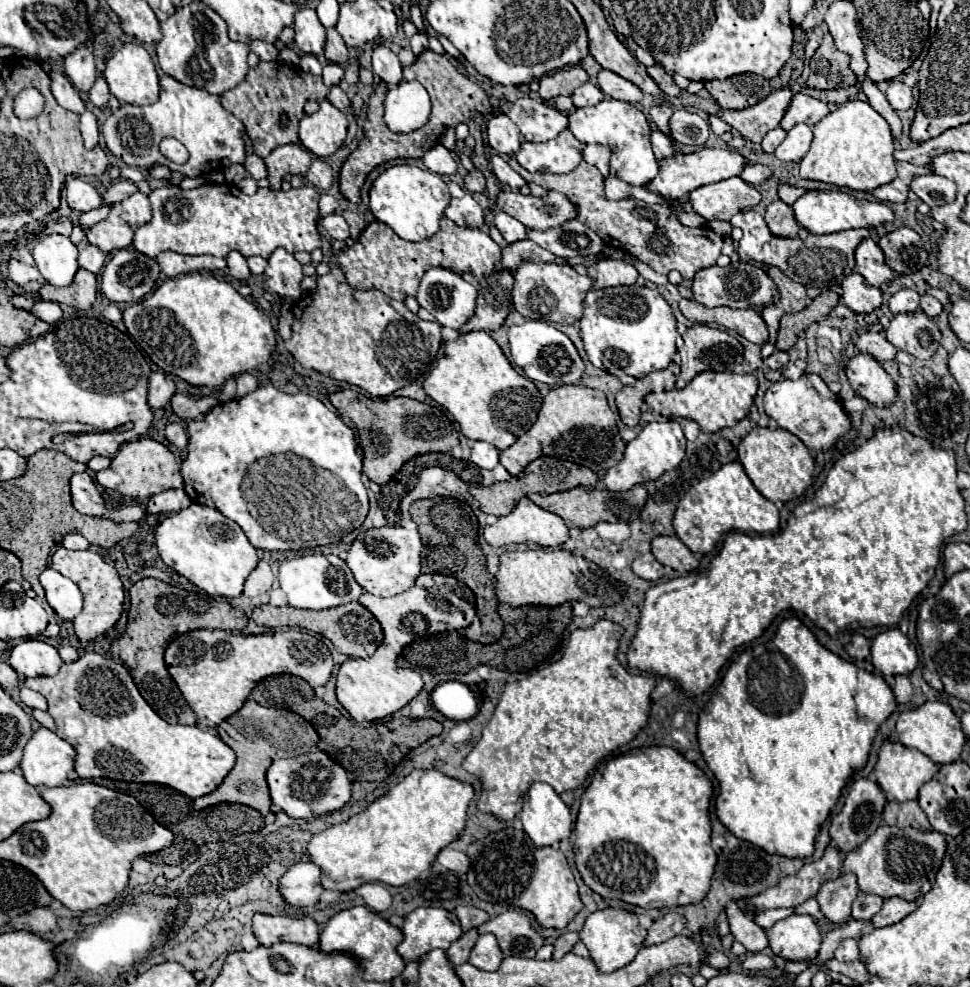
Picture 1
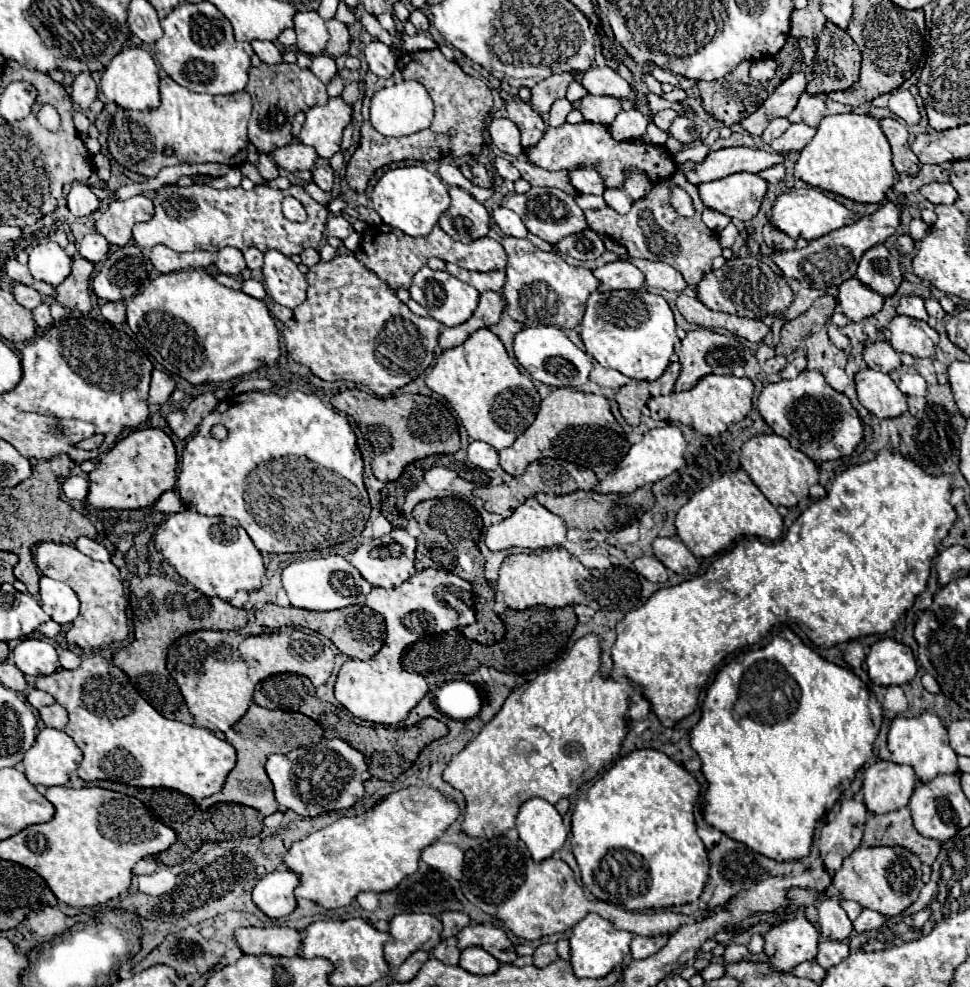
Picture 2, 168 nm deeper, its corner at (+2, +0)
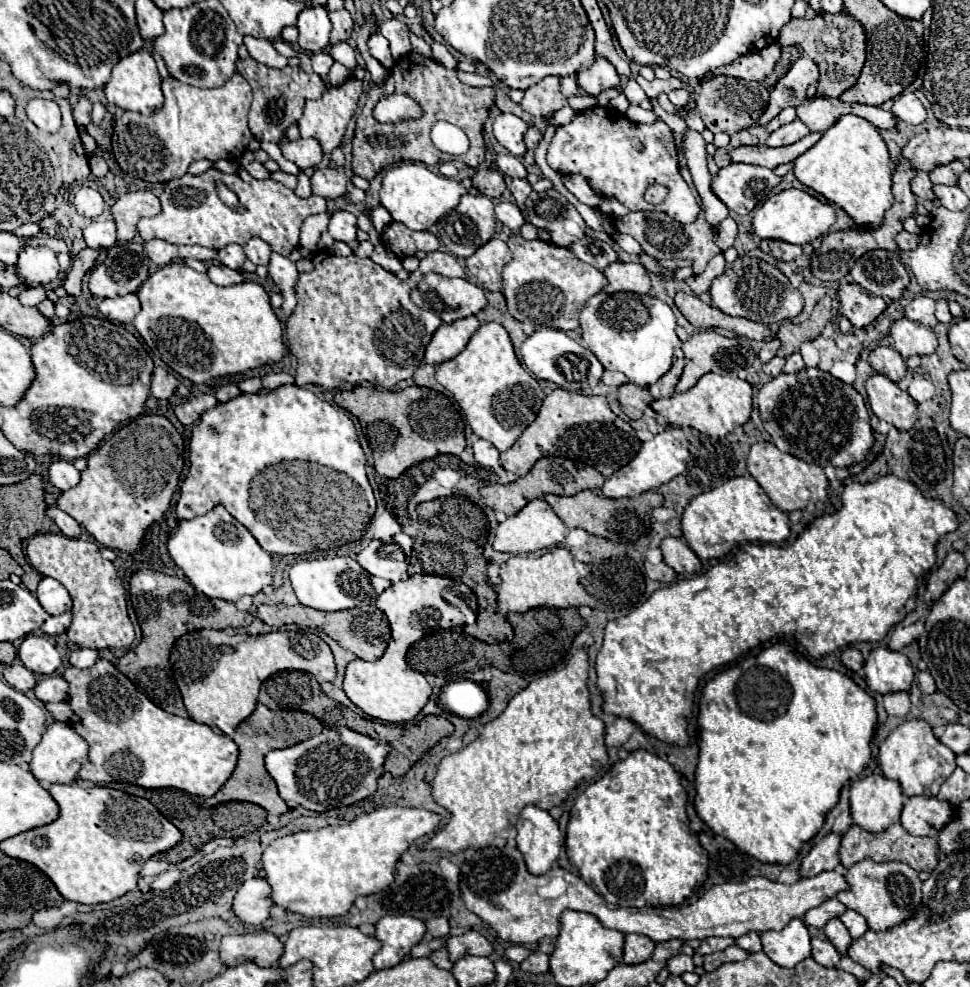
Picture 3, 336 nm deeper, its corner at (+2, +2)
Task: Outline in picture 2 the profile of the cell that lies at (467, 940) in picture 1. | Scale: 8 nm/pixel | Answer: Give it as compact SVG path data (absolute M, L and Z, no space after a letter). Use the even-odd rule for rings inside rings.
M456 938L440 940L440 944L434 948L434 956L444 964L458 964L458 960L460 960L458 940Z

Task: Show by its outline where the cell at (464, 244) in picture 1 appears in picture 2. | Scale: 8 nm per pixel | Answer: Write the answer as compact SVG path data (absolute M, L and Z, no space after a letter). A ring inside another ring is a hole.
M388 224L370 226L362 232L362 242L360 242L360 248L354 252L354 256L368 270L372 270L382 282L386 282L392 290L398 290L398 288L408 290L412 286L412 278L414 278L416 270L424 268L428 258L432 258L432 256L438 256L444 262L458 264L466 270L478 270L478 272L500 270L500 268L506 266L506 252L504 252L504 248L500 246L498 240L484 236L484 238L472 240L468 244L456 242L456 240L448 238L448 234L444 234L444 230L438 224L432 228L432 232L428 236L422 236L422 238L406 236L404 232L400 232L396 228L390 228Z

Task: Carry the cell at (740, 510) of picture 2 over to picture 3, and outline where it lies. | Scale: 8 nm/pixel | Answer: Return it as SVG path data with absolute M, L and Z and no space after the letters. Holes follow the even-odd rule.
M736 476L722 486L696 496L682 514L682 532L698 558L722 558L736 544L748 542L786 542L790 536L788 514L778 510L752 476Z

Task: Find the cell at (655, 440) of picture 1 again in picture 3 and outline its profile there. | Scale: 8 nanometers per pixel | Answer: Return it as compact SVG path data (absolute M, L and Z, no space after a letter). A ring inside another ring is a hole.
M670 428L664 430L660 434L656 434L650 442L644 442L640 452L634 456L634 460L630 464L626 464L624 468L620 468L618 472L612 474L612 478L608 478L602 486L602 494L606 498L634 498L640 496L642 492L648 492L652 488L658 488L666 482L670 482L672 478L676 478L678 474L684 472L686 462L690 458L688 452L688 440L686 434L680 428Z

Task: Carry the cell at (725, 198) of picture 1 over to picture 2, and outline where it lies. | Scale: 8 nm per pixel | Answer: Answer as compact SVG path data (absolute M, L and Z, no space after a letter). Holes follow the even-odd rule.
M738 172L698 186L700 200L706 208L730 218L748 222L758 214L768 182L750 172Z

